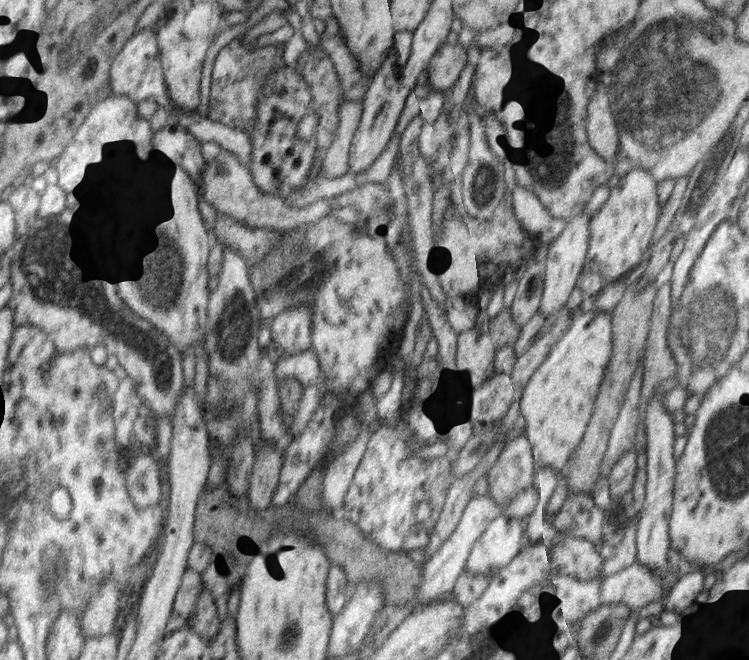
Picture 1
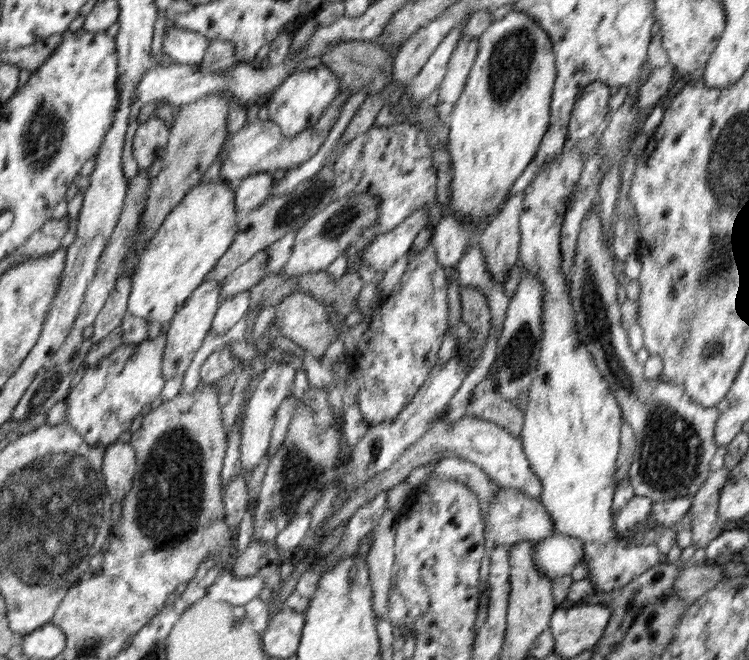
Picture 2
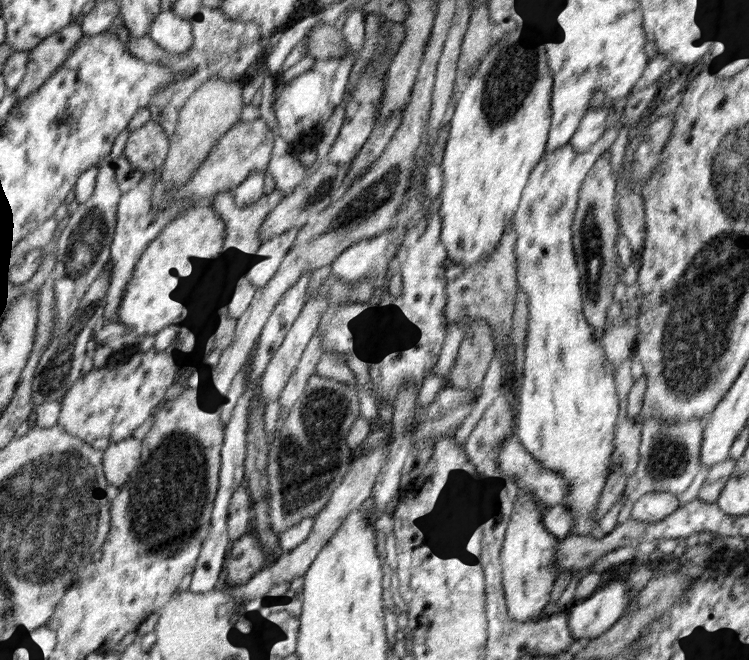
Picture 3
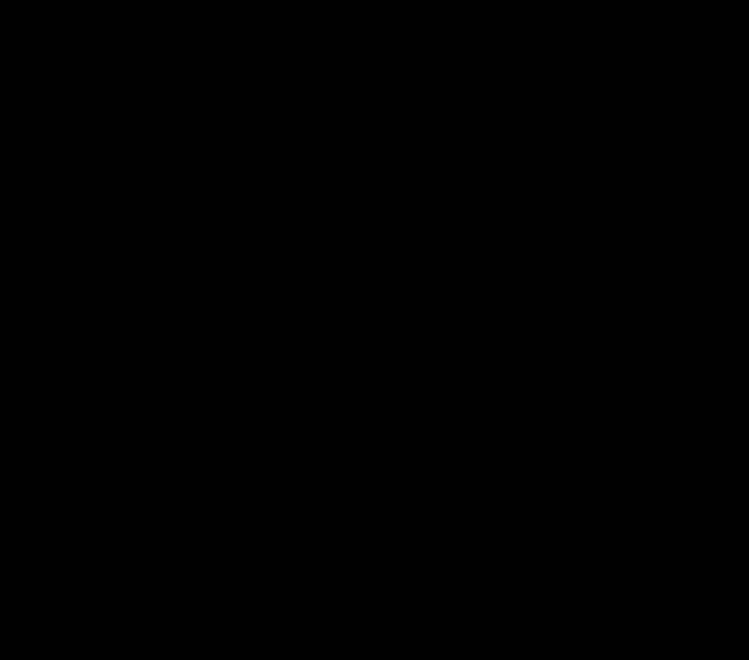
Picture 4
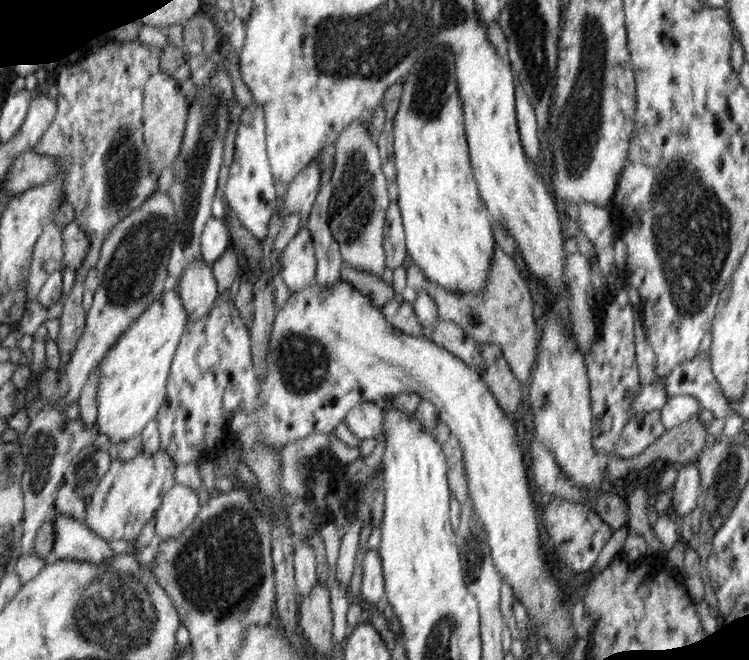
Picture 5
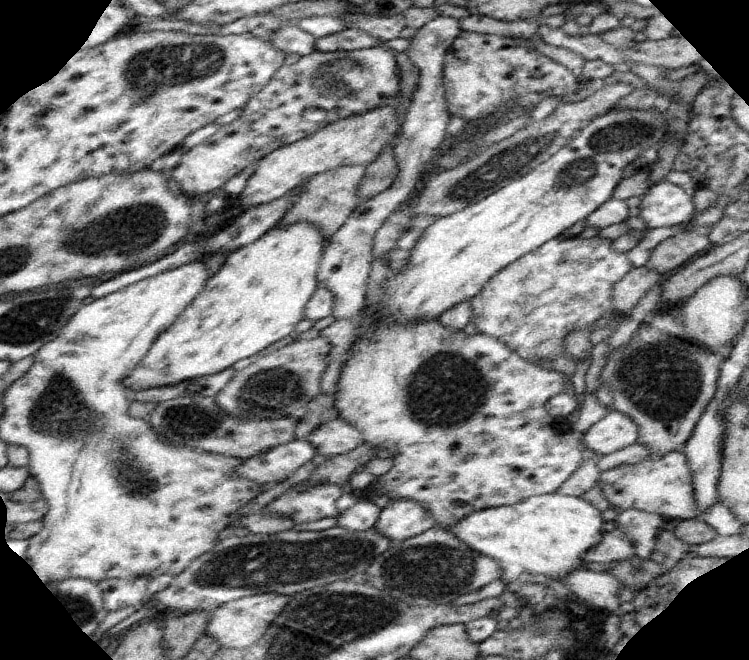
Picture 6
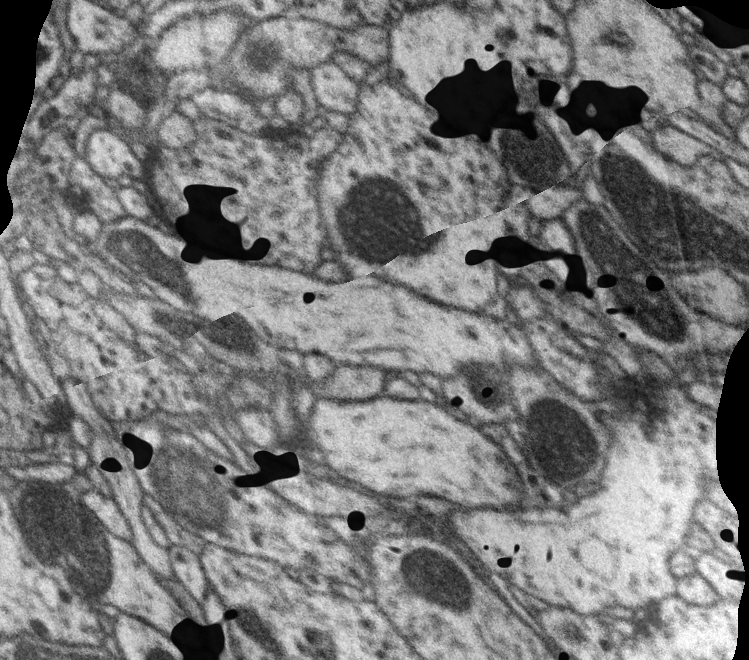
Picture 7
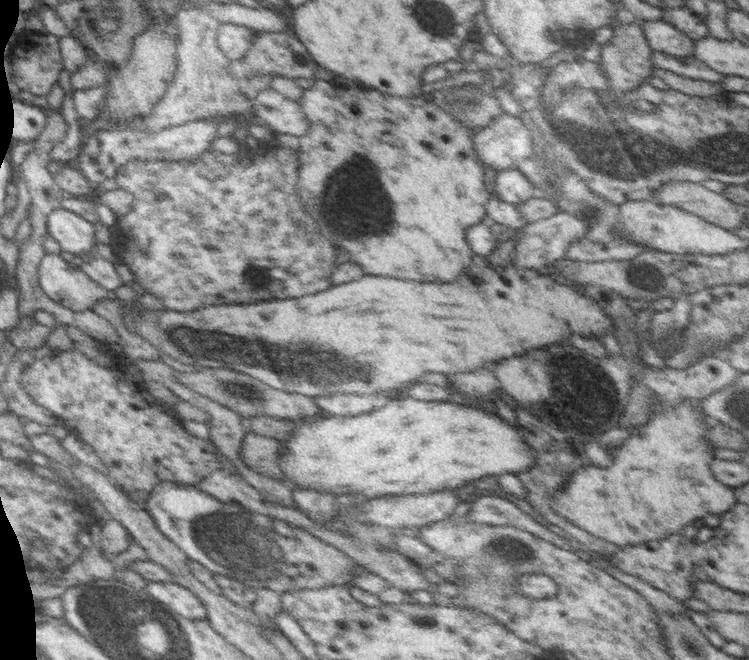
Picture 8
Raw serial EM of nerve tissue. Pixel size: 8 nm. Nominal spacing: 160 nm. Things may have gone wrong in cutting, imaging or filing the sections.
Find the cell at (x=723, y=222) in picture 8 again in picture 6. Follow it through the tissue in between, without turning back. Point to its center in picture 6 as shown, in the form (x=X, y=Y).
(x=240, y=622)

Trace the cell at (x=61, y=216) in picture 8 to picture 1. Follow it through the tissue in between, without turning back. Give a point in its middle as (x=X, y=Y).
(x=410, y=0)

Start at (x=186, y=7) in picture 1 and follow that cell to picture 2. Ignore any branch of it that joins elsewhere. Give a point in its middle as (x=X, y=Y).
(x=531, y=606)

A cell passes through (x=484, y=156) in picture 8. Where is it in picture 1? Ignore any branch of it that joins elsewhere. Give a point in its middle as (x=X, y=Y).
(x=565, y=259)

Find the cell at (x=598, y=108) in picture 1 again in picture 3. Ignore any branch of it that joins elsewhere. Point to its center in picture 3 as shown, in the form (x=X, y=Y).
(x=120, y=458)

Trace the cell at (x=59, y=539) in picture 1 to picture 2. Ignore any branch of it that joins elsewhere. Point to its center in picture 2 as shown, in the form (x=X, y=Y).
(x=711, y=190)

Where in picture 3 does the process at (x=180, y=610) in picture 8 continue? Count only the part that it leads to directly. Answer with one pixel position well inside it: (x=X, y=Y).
(x=591, y=618)

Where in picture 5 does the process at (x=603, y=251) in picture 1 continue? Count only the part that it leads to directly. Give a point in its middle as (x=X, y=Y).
(x=127, y=499)

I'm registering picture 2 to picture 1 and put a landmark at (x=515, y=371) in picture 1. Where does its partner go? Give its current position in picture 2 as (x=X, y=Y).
(x=240, y=257)

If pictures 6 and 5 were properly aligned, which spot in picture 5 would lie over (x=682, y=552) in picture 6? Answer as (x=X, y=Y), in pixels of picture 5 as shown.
(x=43, y=514)

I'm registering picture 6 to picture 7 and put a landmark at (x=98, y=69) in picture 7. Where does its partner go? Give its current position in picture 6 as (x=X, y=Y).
(x=741, y=245)

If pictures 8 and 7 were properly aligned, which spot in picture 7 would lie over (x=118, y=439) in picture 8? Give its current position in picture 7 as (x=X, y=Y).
(x=87, y=359)

